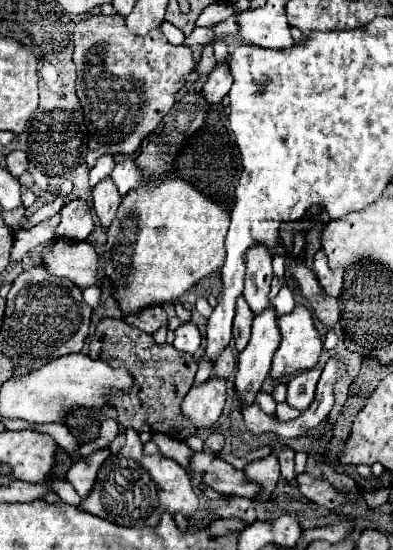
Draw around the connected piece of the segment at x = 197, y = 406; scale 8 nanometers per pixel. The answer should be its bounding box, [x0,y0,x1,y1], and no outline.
[182,378,226,428]

